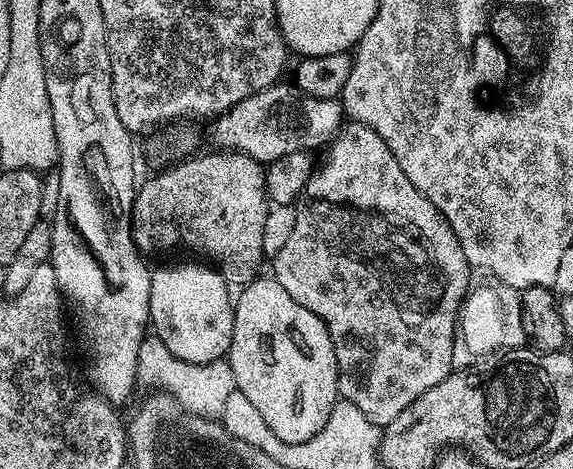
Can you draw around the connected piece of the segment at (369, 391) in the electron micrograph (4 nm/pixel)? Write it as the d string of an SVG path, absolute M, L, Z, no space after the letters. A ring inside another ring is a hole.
M357 124L347 125L334 139L329 150L326 163L323 166L321 163L315 169L308 184L302 189L296 206L296 224L292 228L292 236L288 236L284 248L280 248L280 252L273 255L272 277L282 285L284 292L288 292L288 296L292 296L292 300L296 300L296 304L304 304L308 312L316 312L316 316L324 320L336 352L338 393L341 401L356 404L356 408L360 408L360 412L364 412L364 416L368 416L372 424L384 428L392 420L396 420L396 416L400 416L400 412L404 412L404 408L408 408L412 400L420 400L420 396L424 396L428 388L436 388L436 384L440 384L440 380L447 378L455 369L454 340L456 344L459 315L472 286L472 267L466 261L460 248L460 240L452 232L446 217L438 211L436 204L432 204L432 200L421 194L416 184L412 184L412 180L408 180L408 176L404 176L404 168L396 164L396 156L392 156L388 144L384 144L384 140L380 140L380 136L372 132L372 128Z

